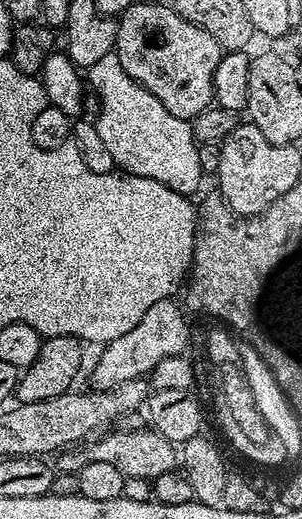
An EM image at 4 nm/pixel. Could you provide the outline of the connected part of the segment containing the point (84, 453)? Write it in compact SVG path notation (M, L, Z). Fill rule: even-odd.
M145 428L118 429L115 433L104 434L99 441L94 441L91 445L83 444L81 447L67 448L57 454L57 472L78 474L88 463L109 463L111 467L117 467L126 477L135 477L150 482L160 475L175 472L180 461L175 442L164 439L164 435L154 432L153 428Z

